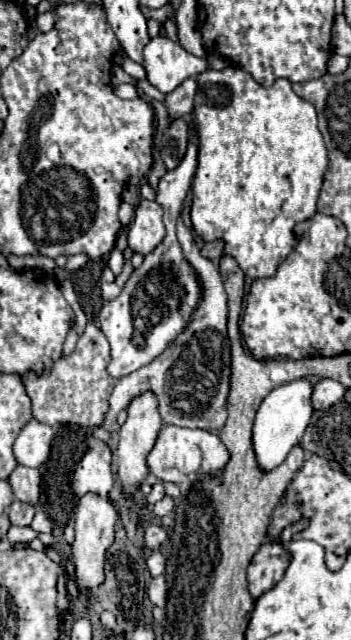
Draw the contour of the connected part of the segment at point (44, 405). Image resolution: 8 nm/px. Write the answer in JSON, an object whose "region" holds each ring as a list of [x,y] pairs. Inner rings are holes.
{"region":[[[87,321],[87,327],[81,333],[75,351],[71,355],[61,355],[47,375],[37,371],[27,371],[25,375],[21,375],[27,395],[33,403],[33,417],[47,425],[69,423],[85,429],[101,427],[109,411],[109,395],[117,385],[117,379],[107,373],[109,361],[109,341],[95,325],[95,321]]]}

